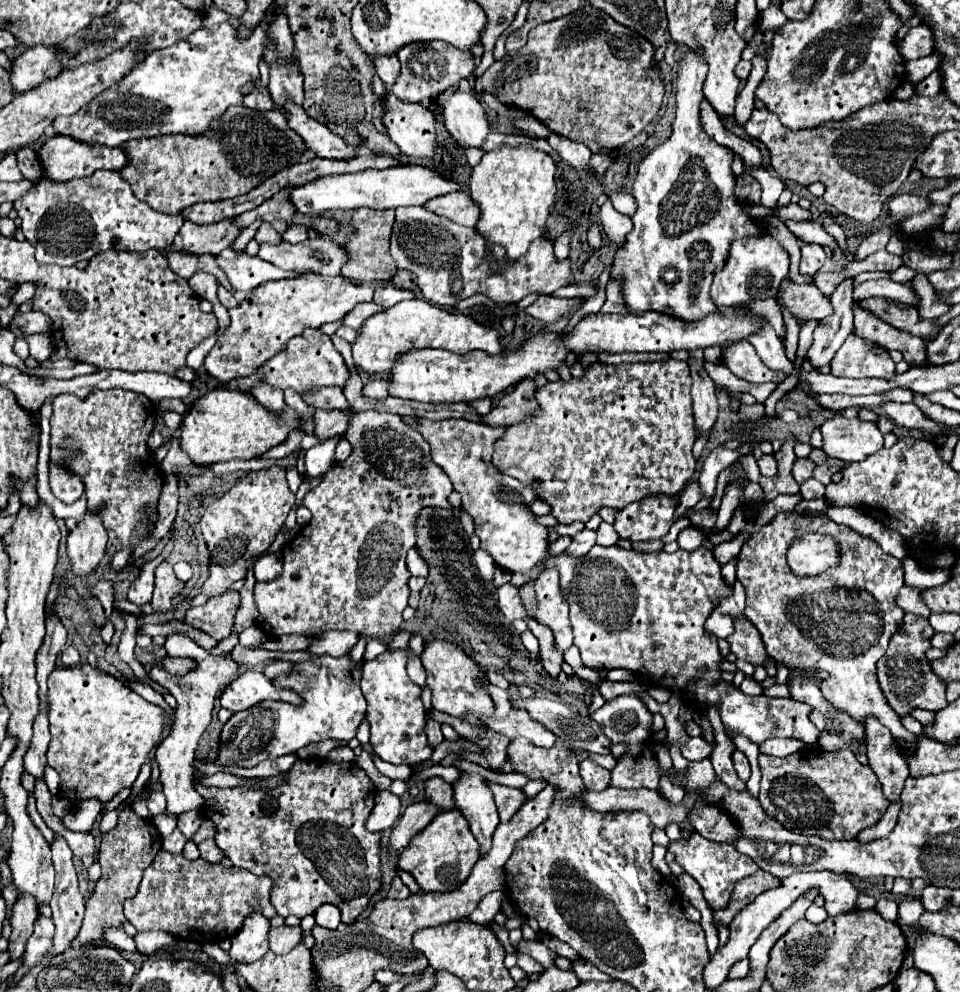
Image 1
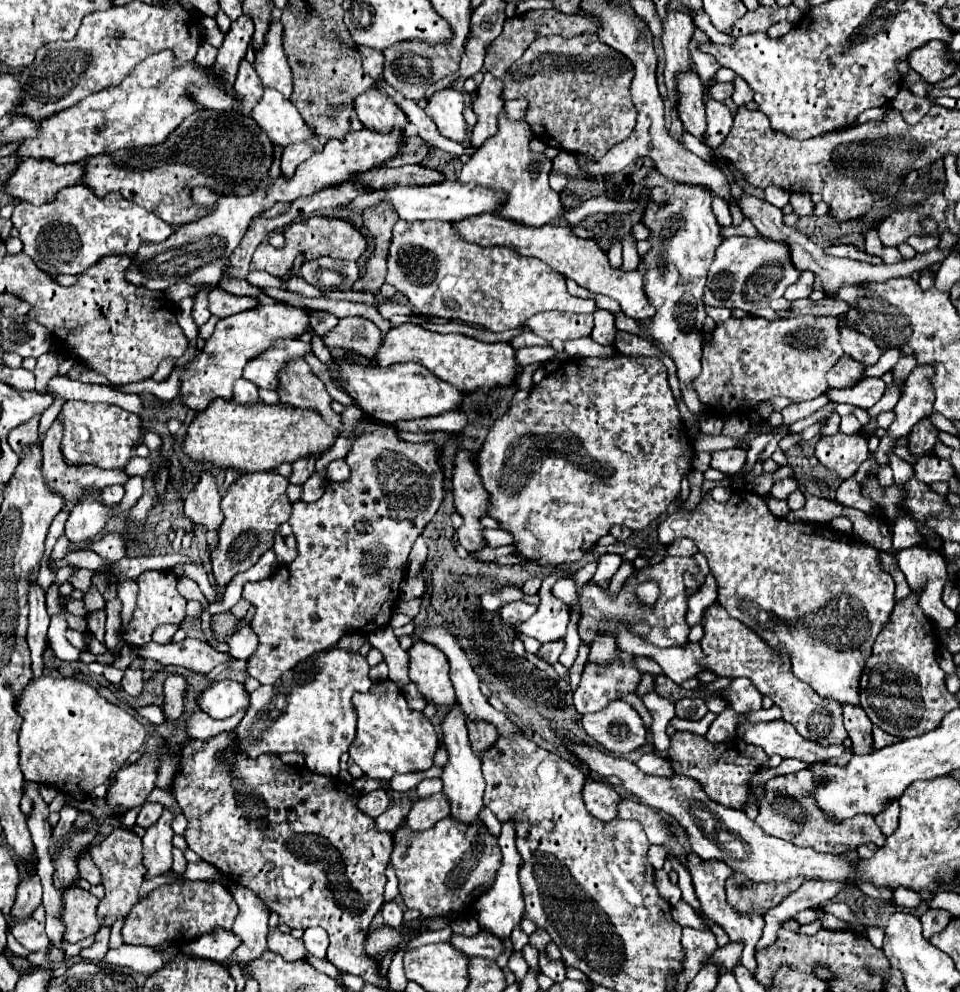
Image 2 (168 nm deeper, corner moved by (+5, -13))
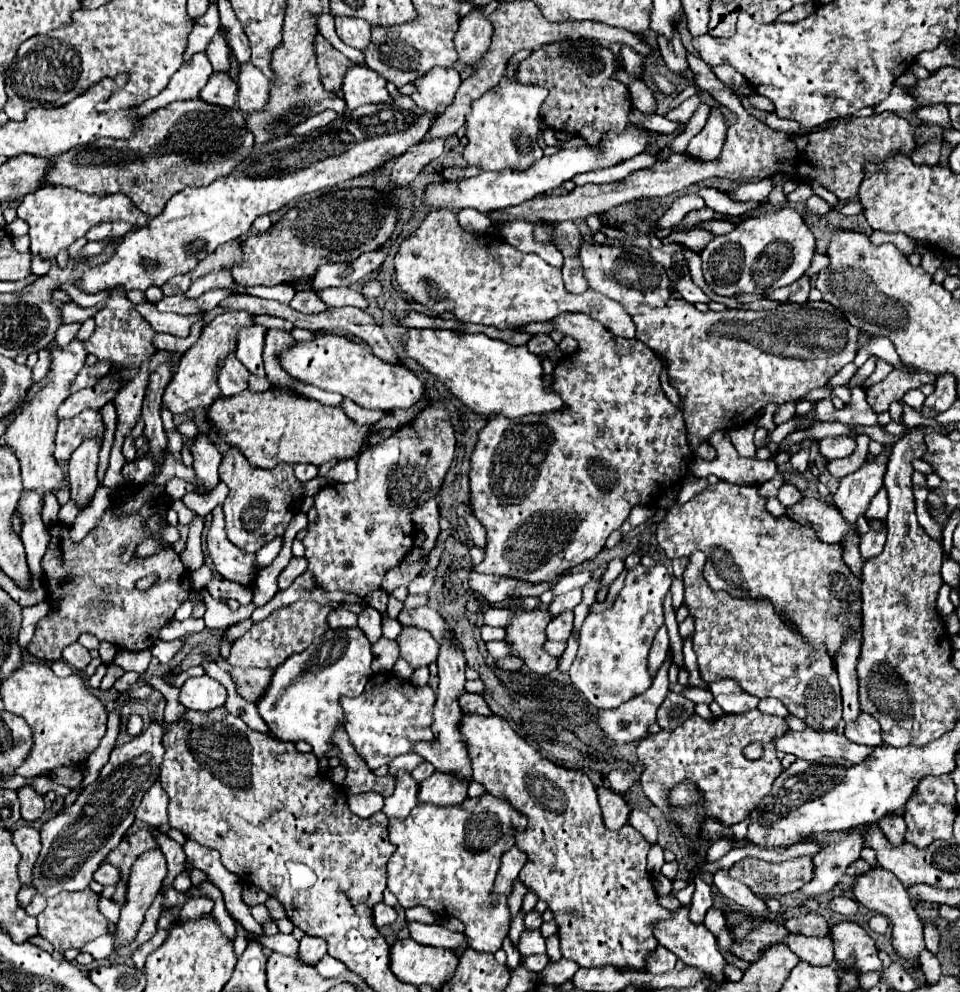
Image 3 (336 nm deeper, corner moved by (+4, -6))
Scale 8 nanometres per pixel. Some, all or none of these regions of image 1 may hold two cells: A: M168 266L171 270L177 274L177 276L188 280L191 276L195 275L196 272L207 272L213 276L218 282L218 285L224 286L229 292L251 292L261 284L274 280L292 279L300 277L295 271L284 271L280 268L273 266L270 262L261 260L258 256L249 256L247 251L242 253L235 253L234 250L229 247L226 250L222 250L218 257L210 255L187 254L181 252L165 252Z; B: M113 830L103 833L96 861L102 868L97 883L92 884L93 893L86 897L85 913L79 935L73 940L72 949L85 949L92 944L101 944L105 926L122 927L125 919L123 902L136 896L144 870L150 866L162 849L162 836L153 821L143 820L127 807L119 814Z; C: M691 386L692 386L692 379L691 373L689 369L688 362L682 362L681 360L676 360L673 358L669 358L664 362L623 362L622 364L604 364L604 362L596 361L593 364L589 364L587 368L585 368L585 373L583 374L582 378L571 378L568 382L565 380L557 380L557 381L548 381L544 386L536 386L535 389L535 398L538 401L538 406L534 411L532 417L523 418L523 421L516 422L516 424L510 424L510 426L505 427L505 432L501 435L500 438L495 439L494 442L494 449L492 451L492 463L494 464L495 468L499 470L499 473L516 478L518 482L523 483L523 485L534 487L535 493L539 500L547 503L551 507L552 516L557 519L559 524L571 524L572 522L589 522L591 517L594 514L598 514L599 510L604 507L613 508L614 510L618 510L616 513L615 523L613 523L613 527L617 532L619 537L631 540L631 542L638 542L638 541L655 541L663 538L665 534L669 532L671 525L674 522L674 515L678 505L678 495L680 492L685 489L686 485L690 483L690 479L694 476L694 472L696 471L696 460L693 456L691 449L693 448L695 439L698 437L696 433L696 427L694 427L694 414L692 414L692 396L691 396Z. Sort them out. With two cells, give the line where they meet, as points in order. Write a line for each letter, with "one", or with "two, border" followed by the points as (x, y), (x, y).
A: two, border (216, 257), (217, 264), (234, 290)
B: one
C: two, border (677, 497), (664, 494), (647, 495), (638, 501), (632, 501), (618, 511)

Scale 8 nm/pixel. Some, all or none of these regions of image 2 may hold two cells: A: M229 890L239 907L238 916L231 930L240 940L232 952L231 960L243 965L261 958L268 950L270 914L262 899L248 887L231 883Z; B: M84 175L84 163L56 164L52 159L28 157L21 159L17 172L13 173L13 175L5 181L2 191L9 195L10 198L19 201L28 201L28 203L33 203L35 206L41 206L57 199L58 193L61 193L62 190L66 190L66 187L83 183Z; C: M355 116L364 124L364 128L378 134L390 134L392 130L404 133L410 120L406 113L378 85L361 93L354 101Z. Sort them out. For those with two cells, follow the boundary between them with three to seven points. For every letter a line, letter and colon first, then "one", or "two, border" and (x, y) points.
A: one
B: one
C: one

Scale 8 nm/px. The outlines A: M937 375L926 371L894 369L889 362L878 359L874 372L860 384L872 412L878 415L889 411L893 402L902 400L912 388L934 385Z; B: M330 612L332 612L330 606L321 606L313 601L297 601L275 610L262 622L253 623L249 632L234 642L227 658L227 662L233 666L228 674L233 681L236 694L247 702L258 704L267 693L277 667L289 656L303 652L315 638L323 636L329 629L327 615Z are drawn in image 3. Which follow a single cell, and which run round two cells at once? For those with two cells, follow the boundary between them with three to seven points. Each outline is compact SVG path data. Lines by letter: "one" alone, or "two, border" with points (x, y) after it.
A: two, border (894, 369), (877, 383), (864, 388)
B: two, border (233, 667), (266, 667), (273, 671)

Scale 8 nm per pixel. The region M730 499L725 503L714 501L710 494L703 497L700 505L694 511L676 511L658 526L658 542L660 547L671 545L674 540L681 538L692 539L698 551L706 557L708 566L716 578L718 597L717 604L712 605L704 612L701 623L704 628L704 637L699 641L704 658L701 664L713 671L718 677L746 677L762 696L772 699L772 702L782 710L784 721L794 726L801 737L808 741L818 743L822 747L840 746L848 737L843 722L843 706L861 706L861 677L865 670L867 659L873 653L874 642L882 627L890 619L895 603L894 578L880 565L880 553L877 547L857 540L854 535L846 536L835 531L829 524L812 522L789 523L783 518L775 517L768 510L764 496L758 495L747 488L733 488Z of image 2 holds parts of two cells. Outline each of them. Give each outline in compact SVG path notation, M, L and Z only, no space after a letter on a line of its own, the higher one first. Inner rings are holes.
M733 488L730 499L725 503L714 501L710 494L703 497L700 505L694 511L676 511L672 513L665 521L658 526L658 542L660 547L671 545L674 540L681 538L692 539L698 551L706 557L708 566L716 578L718 597L717 602L722 608L726 609L734 619L744 623L748 629L754 631L766 646L773 650L779 650L787 655L791 670L795 677L808 683L823 698L834 699L835 702L843 706L861 706L861 677L865 670L867 659L873 653L874 642L878 637L882 627L890 619L895 603L895 584L894 578L888 571L882 569L880 565L880 553L877 547L871 547L868 543L857 540L854 535L846 536L839 531L835 531L829 524L812 522L789 523L783 518L775 517L768 510L764 496L758 495L754 491L748 491L747 488Z
M718 603L706 609L701 623L704 626L704 637L699 641L704 651L701 664L707 670L713 671L718 677L750 679L762 696L768 695L782 710L784 721L794 726L804 739L822 747L843 745L848 737L843 722L843 705L834 699L820 697L808 683L795 677L786 654L766 646L766 642L754 631L734 619Z

